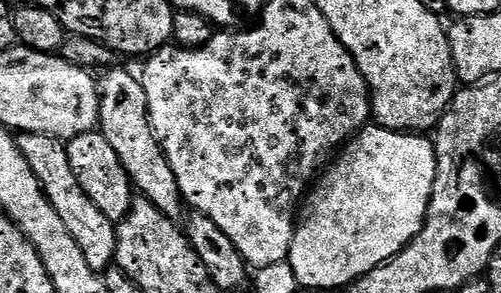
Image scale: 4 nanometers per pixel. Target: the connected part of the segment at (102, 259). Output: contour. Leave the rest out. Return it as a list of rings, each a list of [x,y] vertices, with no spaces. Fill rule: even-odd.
[[[19,133],[17,139],[20,152],[24,152],[32,172],[36,172],[36,180],[40,180],[42,190],[48,196],[52,208],[60,212],[60,220],[64,220],[64,228],[68,228],[72,240],[79,245],[88,268],[97,272],[109,270],[115,265],[114,253],[118,243],[118,231],[115,223],[110,222],[108,216],[104,216],[104,212],[100,212],[100,208],[92,204],[92,200],[88,200],[84,188],[80,188],[76,176],[72,176],[66,142],[43,134]]]

